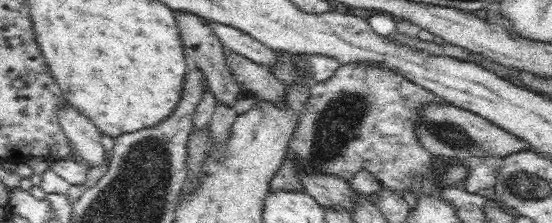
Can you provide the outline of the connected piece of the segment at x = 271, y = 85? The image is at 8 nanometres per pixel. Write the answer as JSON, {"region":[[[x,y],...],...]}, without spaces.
{"region":[[[226,50],[227,66],[242,89],[252,92],[259,100],[282,106],[286,100],[286,87],[268,67],[244,56]]]}

